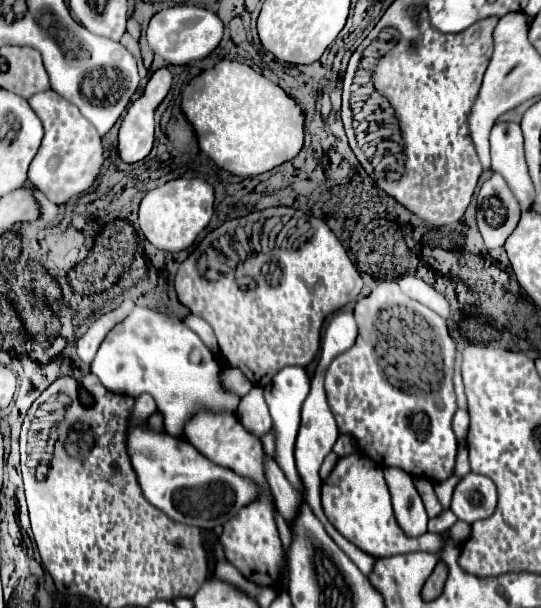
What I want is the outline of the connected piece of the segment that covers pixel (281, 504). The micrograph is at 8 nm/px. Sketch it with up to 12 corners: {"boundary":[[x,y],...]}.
{"boundary":[[265,455],[265,479],[285,521],[295,517],[299,493],[291,489],[271,455]]}

